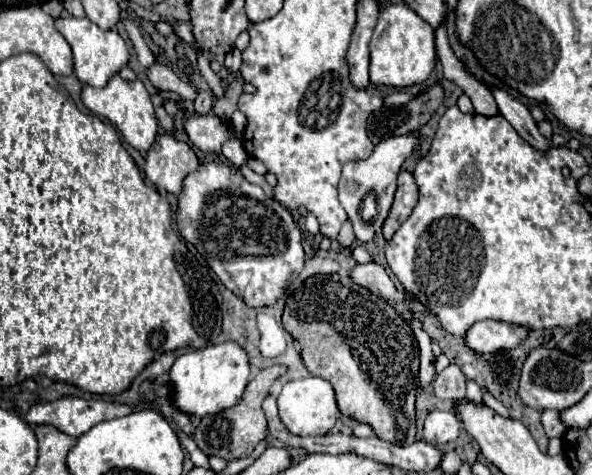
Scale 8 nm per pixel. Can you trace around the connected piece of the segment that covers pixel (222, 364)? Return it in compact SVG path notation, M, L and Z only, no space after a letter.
M231 340L187 352L175 360L169 372L169 382L173 384L173 404L193 418L203 418L207 414L227 410L241 400L243 390L249 382L249 372L251 366L247 352L243 346Z

